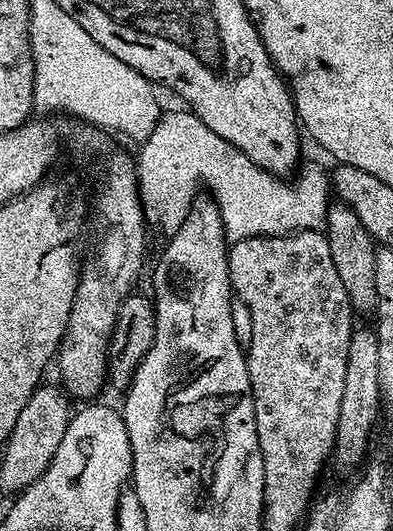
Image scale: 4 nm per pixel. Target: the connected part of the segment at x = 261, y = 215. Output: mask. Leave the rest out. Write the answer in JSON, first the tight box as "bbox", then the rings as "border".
{"bbox":[136,109,332,244],"border":[[[189,109],[174,110],[163,113],[156,128],[152,128],[152,136],[141,143],[142,150],[136,154],[138,171],[138,194],[142,197],[142,211],[146,213],[146,221],[151,227],[159,226],[166,236],[172,235],[184,224],[190,212],[190,205],[199,197],[202,182],[207,186],[215,204],[222,213],[222,223],[226,229],[226,241],[233,244],[249,238],[271,238],[281,234],[295,234],[298,230],[326,229],[326,214],[330,211],[332,186],[318,174],[306,174],[295,186],[289,186],[285,177],[270,174],[257,166],[240,148],[228,144],[208,124],[204,124]]]}

